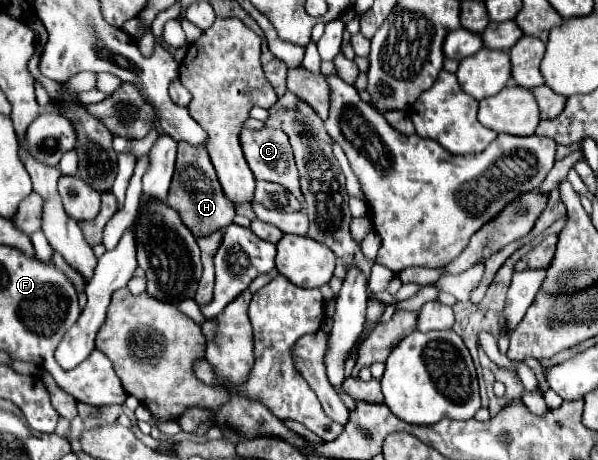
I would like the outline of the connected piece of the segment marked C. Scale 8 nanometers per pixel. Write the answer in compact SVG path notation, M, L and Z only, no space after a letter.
M261 128L261 130L241 130L239 134L241 150L245 154L245 160L255 176L255 180L265 180L265 182L277 182L285 186L287 190L293 190L297 198L301 198L301 186L299 186L299 176L297 176L297 166L293 158L293 150L289 146L289 138L283 130L271 130L271 128Z

